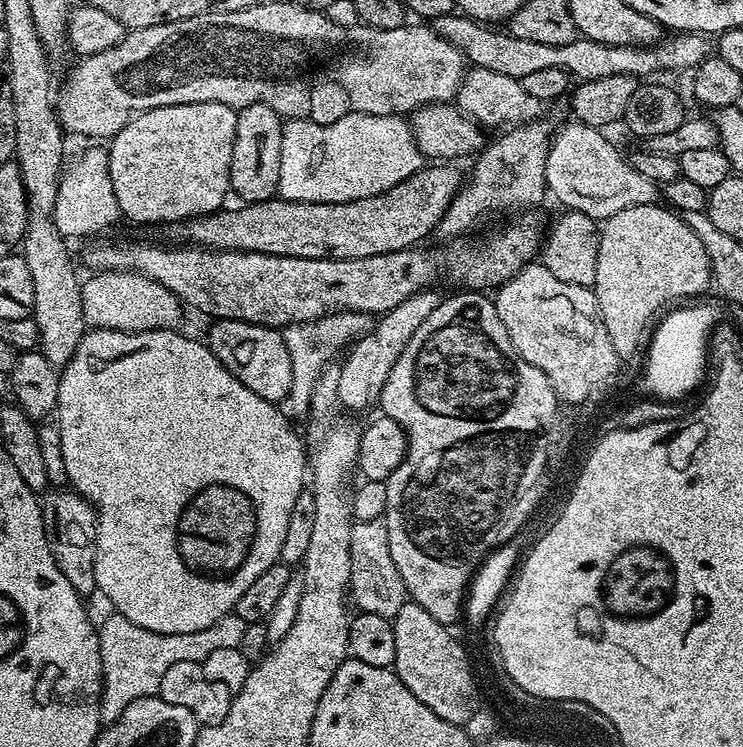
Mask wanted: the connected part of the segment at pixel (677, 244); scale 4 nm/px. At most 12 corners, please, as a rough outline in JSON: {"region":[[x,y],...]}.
{"region":[[663,203],[603,221],[594,291],[617,358],[644,324],[712,283],[687,219]]}

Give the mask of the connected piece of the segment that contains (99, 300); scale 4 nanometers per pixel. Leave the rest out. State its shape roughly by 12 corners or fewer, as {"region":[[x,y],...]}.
{"region":[[133,272],[81,283],[89,329],[179,325],[181,302]]}

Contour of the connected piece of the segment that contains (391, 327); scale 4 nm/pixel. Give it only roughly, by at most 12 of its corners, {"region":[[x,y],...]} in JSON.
{"region":[[415,292],[349,347],[337,371],[345,411],[379,401],[414,330],[441,299]]}

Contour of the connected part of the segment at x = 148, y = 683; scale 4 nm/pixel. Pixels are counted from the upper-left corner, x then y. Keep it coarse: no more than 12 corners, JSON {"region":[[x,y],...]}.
{"region":[[111,614],[99,621],[100,719],[155,696],[174,662],[239,648],[229,614],[194,634],[154,634]]}

